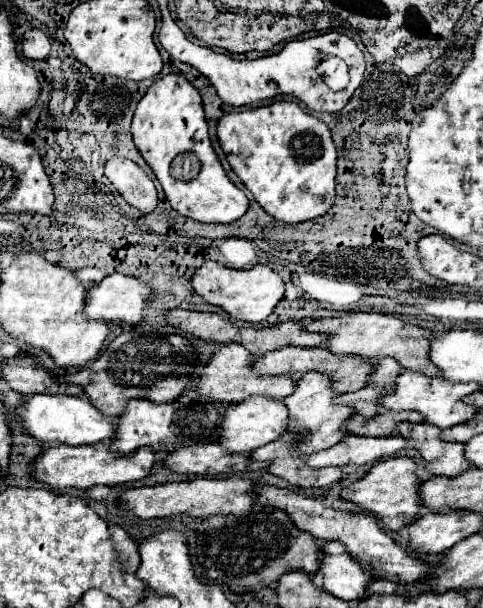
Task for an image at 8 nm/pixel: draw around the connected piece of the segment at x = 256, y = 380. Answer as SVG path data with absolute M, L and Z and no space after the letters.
M232 345L232 347L222 347L220 351L214 353L212 361L204 369L202 377L198 379L198 391L212 401L222 401L222 403L238 403L240 399L246 399L250 395L266 395L272 399L284 399L294 393L296 389L296 379L292 375L258 375L254 371L254 355L246 351L244 345Z

